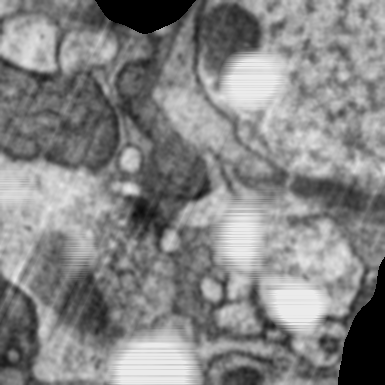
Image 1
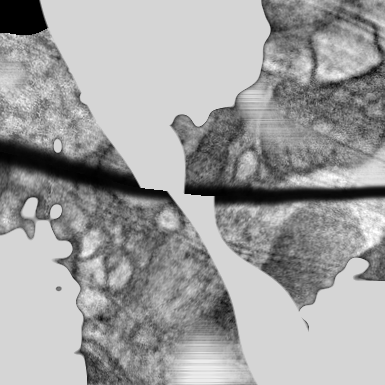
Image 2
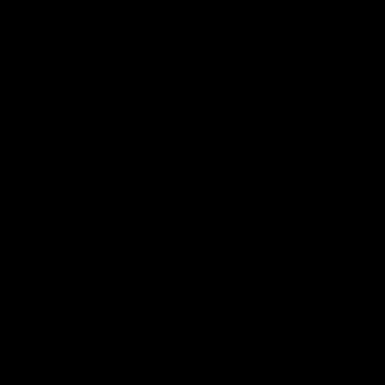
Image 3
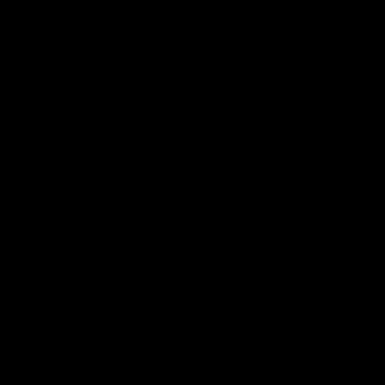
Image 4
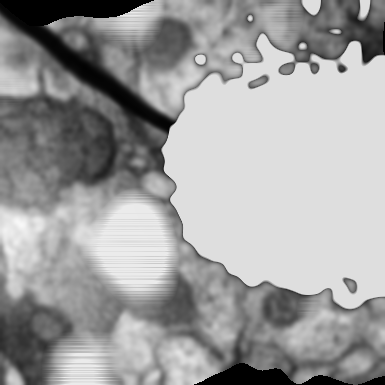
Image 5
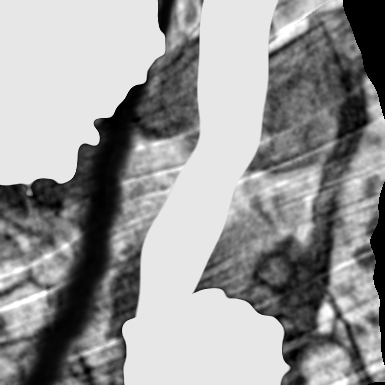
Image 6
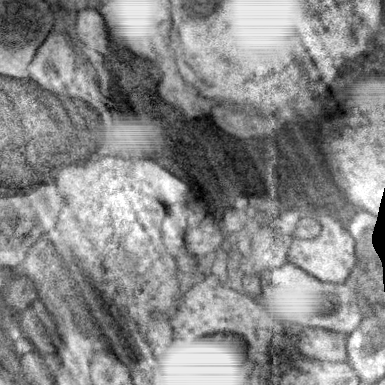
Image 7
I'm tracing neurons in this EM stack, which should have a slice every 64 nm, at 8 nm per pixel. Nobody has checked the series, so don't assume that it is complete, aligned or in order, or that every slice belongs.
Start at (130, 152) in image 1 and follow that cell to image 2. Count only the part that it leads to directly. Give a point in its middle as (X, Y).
(247, 162)

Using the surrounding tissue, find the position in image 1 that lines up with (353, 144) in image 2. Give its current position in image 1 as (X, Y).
(15, 138)

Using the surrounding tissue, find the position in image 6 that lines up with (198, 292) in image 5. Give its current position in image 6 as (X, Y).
(102, 299)

